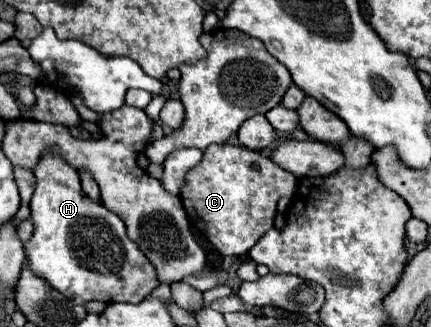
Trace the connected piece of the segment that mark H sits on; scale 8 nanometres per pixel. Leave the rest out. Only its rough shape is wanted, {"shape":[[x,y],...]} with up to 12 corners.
{"shape":[[48,153],[28,267],[76,305],[156,287],[118,215]]}

